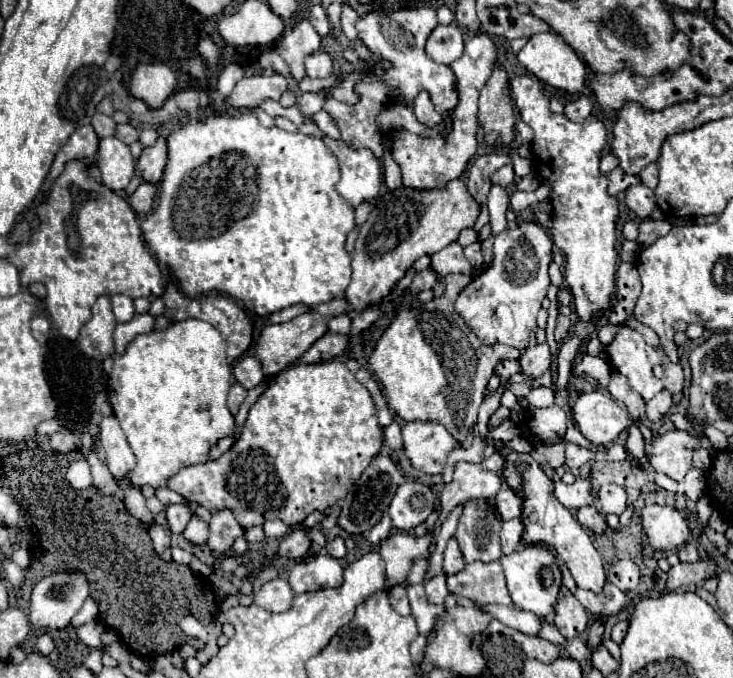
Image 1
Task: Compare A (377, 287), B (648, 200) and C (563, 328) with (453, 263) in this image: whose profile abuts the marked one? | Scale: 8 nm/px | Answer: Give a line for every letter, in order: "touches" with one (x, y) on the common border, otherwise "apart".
A: touches (443, 248)
B: apart
C: apart

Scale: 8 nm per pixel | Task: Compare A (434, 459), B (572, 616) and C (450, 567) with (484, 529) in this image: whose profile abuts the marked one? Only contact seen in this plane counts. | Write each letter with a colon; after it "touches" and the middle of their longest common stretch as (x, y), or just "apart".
A: apart
B: apart
C: touches (460, 549)

